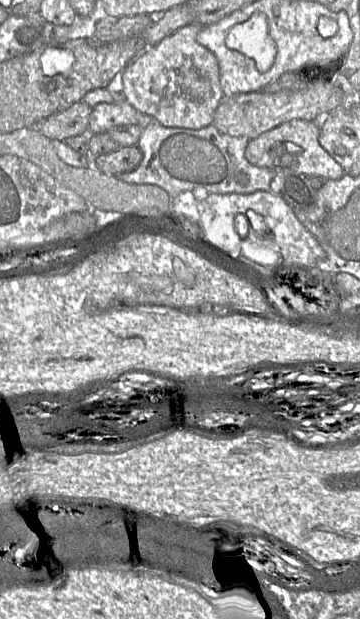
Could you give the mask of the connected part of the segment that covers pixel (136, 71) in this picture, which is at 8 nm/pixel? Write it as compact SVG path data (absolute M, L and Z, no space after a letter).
M190 23L140 52L120 74L124 100L164 127L200 129L212 124L224 95L215 55L197 42L203 27Z

